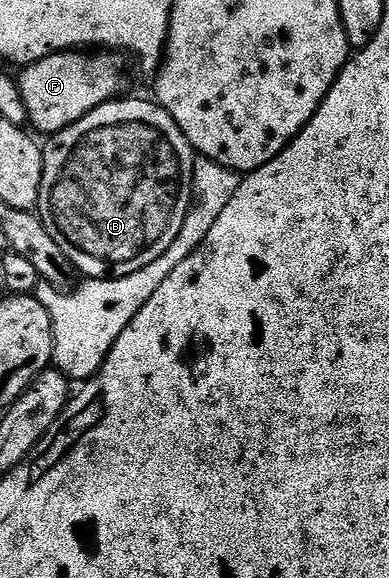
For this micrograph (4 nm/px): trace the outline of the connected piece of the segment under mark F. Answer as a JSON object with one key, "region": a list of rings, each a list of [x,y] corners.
{"region":[[[81,49],[60,51],[37,63],[30,63],[19,75],[23,101],[29,110],[29,123],[45,131],[46,136],[70,127],[99,105],[118,98],[121,91],[121,67],[113,53],[86,53]]]}

